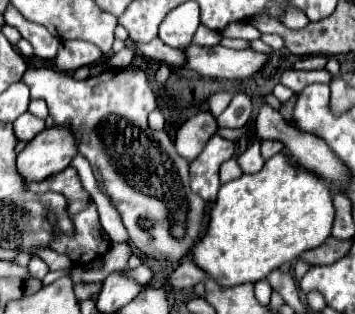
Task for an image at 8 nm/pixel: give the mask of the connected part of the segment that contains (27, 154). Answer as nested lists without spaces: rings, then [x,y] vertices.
[[[66,127],[44,129],[16,155],[16,171],[24,181],[44,181],[64,171],[74,155],[78,149]]]

